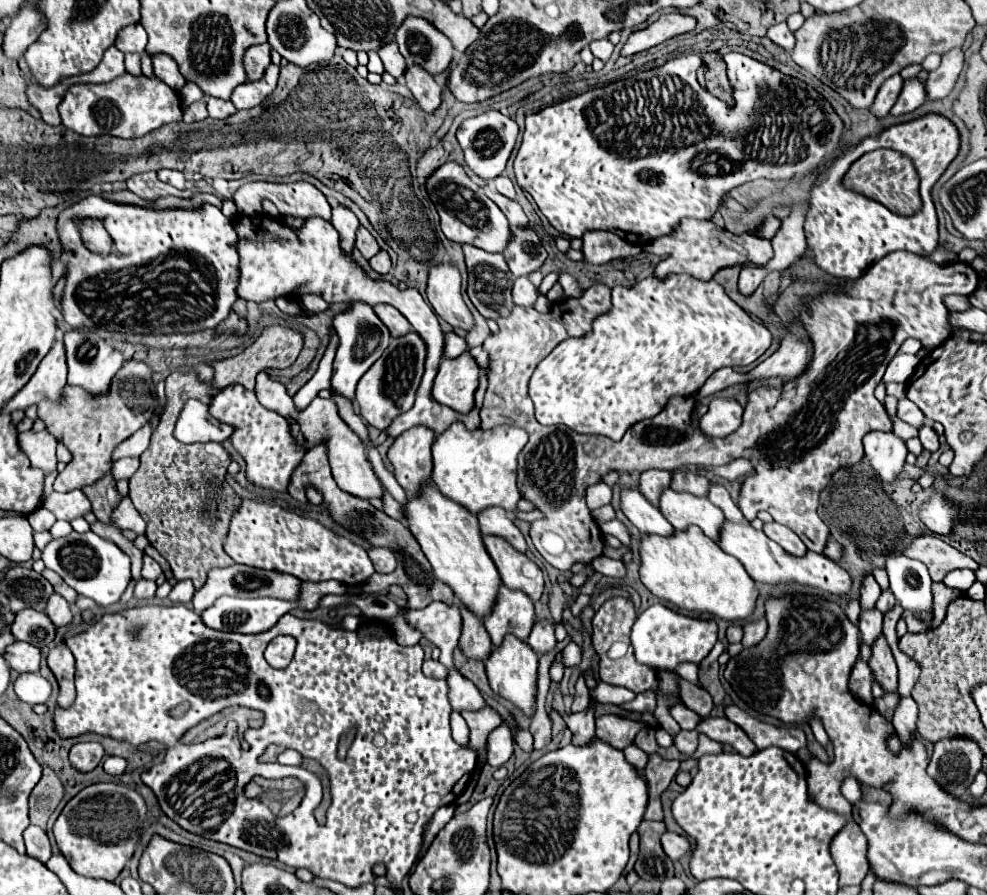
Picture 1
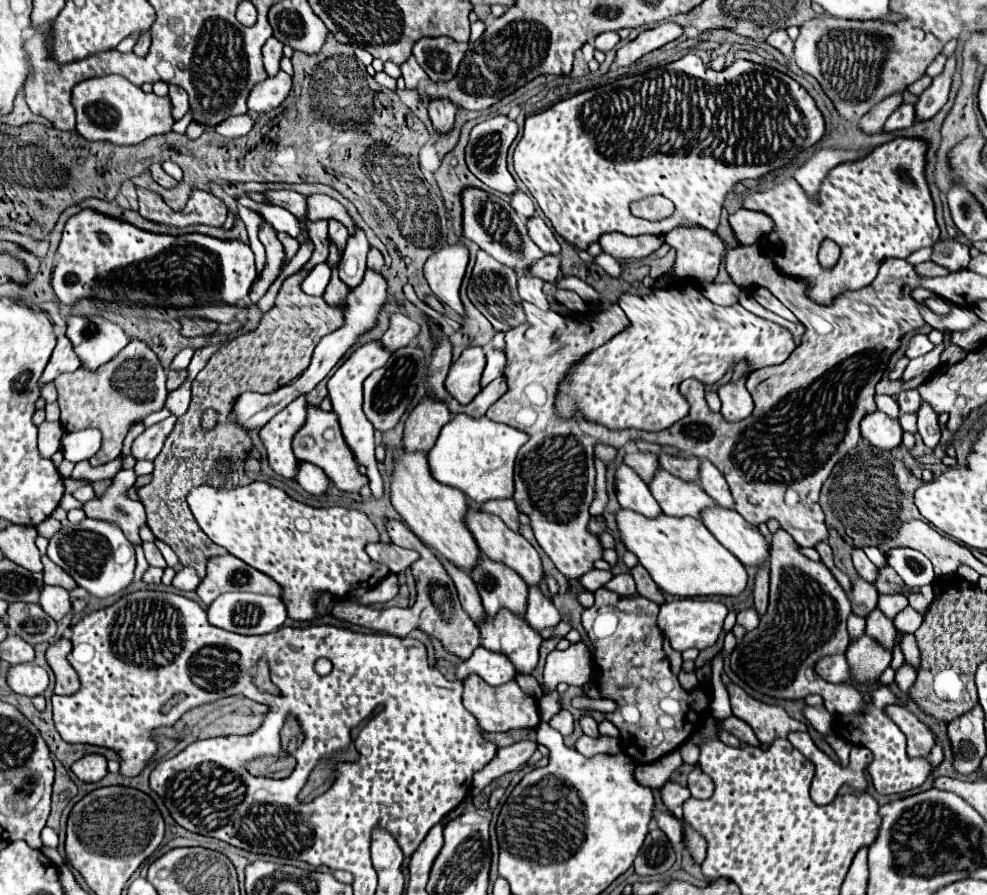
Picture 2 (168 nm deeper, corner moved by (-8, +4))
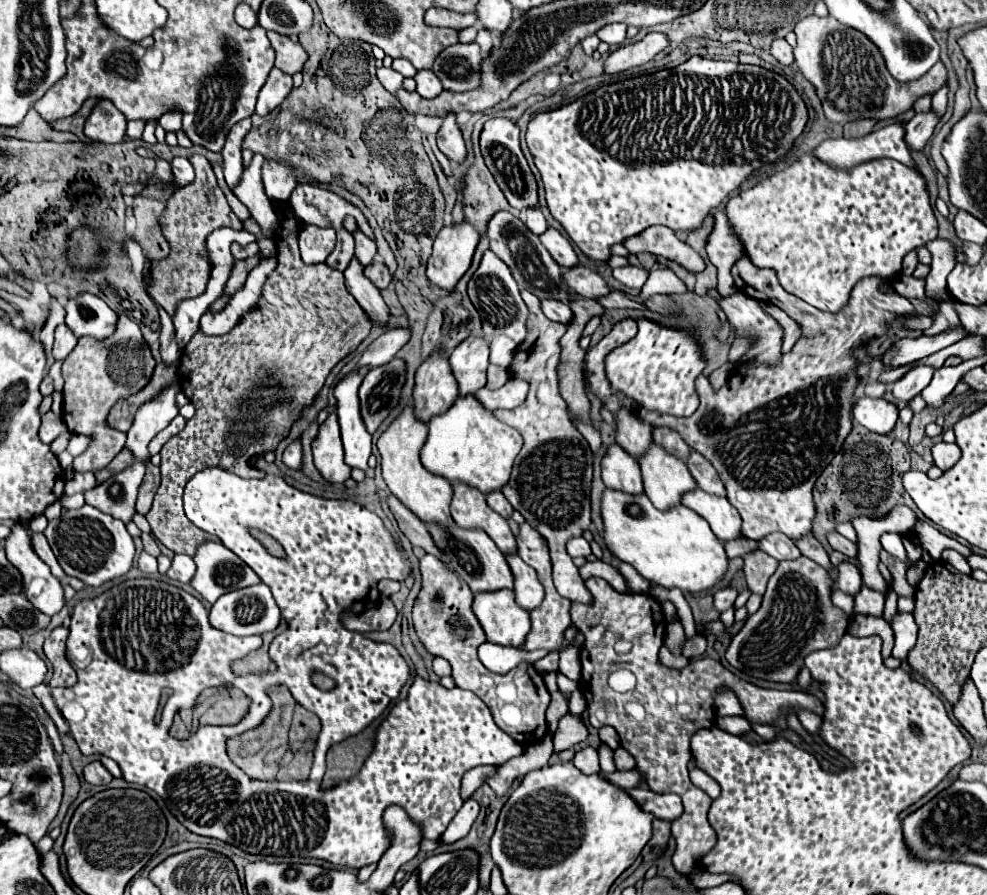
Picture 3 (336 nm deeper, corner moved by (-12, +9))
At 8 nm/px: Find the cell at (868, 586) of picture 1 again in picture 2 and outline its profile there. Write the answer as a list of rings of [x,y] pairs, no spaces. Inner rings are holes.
[[[853,549],[853,563],[855,563],[855,569],[857,569],[857,573],[859,573],[861,579],[865,579],[869,583],[877,581],[879,569],[869,561],[869,557],[861,549]]]

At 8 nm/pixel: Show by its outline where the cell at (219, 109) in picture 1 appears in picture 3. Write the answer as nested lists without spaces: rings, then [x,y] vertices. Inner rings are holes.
[[[241,120],[237,126],[231,128],[225,148],[223,148],[223,172],[229,186],[235,186],[239,182],[239,176],[243,172],[243,156],[241,156],[241,144],[247,132],[251,130],[251,120]]]

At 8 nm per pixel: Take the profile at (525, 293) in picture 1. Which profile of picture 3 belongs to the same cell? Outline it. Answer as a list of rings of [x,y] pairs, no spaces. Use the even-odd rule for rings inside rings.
[[[543,300],[541,302],[541,310],[543,314],[553,320],[553,322],[561,322],[561,324],[569,324],[573,320],[573,312],[569,308],[569,304],[565,302],[557,302],[557,300]]]

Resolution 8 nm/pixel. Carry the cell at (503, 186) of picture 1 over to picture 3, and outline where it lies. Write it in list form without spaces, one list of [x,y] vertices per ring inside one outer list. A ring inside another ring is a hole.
[[[527,208],[521,212],[521,218],[525,222],[525,226],[529,226],[529,230],[535,234],[535,236],[541,236],[541,232],[545,232],[549,226],[547,226],[547,220],[541,212],[541,208]]]

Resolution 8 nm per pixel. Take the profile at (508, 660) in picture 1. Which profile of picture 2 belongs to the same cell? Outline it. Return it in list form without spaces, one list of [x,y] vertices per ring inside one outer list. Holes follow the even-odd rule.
[[[503,609],[501,615],[487,617],[479,625],[479,629],[481,629],[481,647],[485,647],[489,651],[495,651],[495,653],[503,653],[515,665],[517,673],[531,673],[537,667],[539,647],[541,647],[543,637],[537,631],[533,631],[533,627],[529,627],[529,623],[525,623],[521,617]]]

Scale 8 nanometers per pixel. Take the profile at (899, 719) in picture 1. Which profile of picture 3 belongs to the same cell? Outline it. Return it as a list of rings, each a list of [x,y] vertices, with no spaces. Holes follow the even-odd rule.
[[[897,612],[893,616],[893,620],[889,622],[889,626],[893,628],[893,634],[895,634],[895,646],[893,646],[891,656],[895,656],[899,660],[905,660],[907,652],[915,646],[917,624],[915,624],[915,620],[913,620],[911,614]]]

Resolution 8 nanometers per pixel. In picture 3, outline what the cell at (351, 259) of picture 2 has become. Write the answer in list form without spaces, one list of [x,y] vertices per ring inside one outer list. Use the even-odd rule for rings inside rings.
[[[353,258],[349,262],[349,266],[343,274],[347,280],[349,292],[357,298],[359,306],[365,310],[365,314],[371,318],[371,322],[375,326],[387,326],[391,312],[389,312],[383,296],[379,294],[379,290],[363,276],[363,266],[357,262],[357,258]]]

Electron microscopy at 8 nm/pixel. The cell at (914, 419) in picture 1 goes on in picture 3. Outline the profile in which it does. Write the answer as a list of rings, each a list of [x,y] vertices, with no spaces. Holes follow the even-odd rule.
[[[925,364],[913,366],[905,376],[901,376],[897,382],[893,382],[893,396],[897,400],[909,402],[917,394],[921,394],[921,390],[931,382],[933,372],[935,372],[935,368],[925,366]]]

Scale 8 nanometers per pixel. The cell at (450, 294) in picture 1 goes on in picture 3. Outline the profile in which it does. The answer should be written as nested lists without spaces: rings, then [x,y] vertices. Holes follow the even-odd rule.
[[[465,220],[461,224],[443,226],[433,244],[433,254],[427,264],[427,278],[435,286],[451,292],[469,270],[479,238],[479,232]]]

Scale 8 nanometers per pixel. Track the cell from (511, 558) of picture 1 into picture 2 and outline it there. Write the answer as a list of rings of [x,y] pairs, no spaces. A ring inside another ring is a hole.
[[[473,507],[469,509],[469,515],[467,515],[465,523],[467,523],[469,531],[473,531],[473,537],[475,537],[475,541],[477,541],[477,545],[479,545],[483,555],[487,555],[493,561],[499,561],[499,563],[511,567],[515,573],[519,573],[519,577],[527,585],[539,585],[541,583],[543,573],[545,573],[541,557],[535,551],[535,547],[521,533],[515,533],[509,527],[505,527],[505,523],[501,523],[501,519],[497,519],[495,515],[481,513],[481,511],[473,509]]]

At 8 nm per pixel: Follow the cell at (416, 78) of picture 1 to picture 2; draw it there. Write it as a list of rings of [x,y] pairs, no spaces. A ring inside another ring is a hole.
[[[429,99],[427,109],[429,109],[429,117],[433,121],[433,127],[437,131],[447,133],[453,127],[455,105],[449,99]]]

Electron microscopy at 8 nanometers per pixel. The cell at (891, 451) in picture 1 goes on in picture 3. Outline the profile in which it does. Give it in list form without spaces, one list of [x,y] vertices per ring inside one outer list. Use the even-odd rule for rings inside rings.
[[[863,396],[853,404],[853,420],[875,434],[889,434],[899,418],[899,408],[885,398]]]

